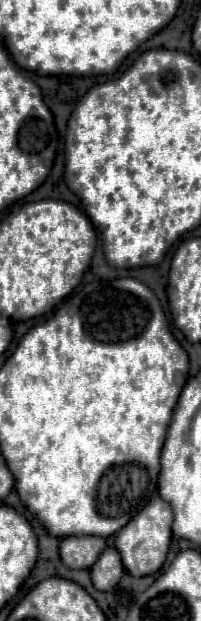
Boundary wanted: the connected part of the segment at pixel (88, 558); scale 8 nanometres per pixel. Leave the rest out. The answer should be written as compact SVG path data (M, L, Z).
M65 537L59 545L61 561L69 569L81 569L81 567L91 567L99 553L105 549L105 539L103 537Z

